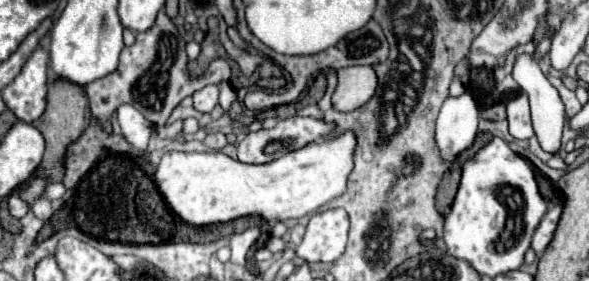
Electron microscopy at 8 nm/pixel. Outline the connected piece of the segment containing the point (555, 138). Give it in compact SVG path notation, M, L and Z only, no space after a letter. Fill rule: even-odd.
M519 54L515 58L513 64L513 72L511 72L513 80L517 80L517 84L527 92L529 96L529 104L531 104L531 120L533 120L533 128L535 128L535 136L541 144L541 148L549 154L559 152L561 148L561 134L563 134L563 124L565 124L565 108L561 102L559 92L551 86L551 82L547 80L547 76L541 72L539 64L533 60L531 54Z

